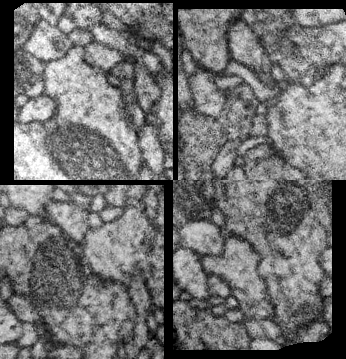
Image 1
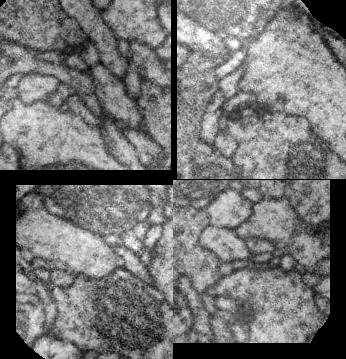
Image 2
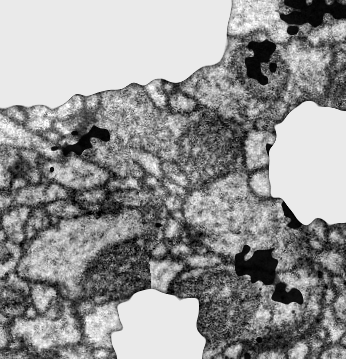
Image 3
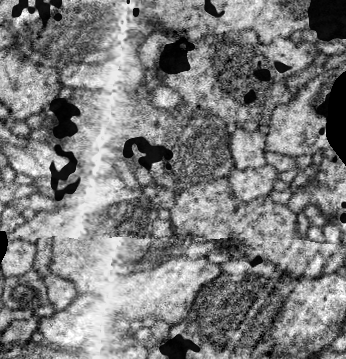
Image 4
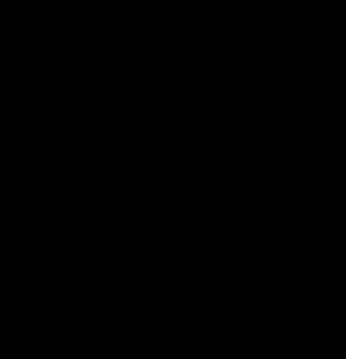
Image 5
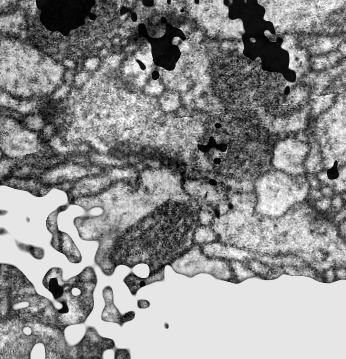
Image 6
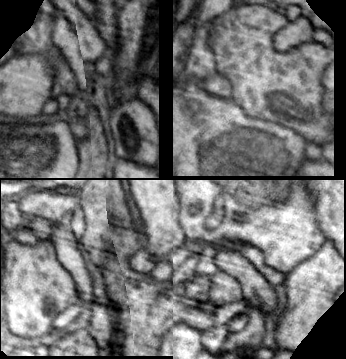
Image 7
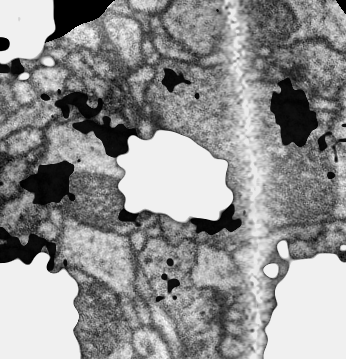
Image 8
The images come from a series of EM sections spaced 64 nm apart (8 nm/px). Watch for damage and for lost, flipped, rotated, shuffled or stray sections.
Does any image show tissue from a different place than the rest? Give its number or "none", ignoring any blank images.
7

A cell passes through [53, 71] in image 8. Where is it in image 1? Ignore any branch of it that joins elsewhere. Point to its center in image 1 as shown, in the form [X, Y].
[96, 55]

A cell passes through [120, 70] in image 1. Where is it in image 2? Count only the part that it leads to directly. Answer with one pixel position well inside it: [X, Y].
[64, 92]

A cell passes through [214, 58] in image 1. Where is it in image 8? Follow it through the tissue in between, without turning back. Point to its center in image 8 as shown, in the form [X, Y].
[189, 19]

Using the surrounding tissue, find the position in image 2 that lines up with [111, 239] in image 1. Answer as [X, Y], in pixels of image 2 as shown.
[163, 257]

